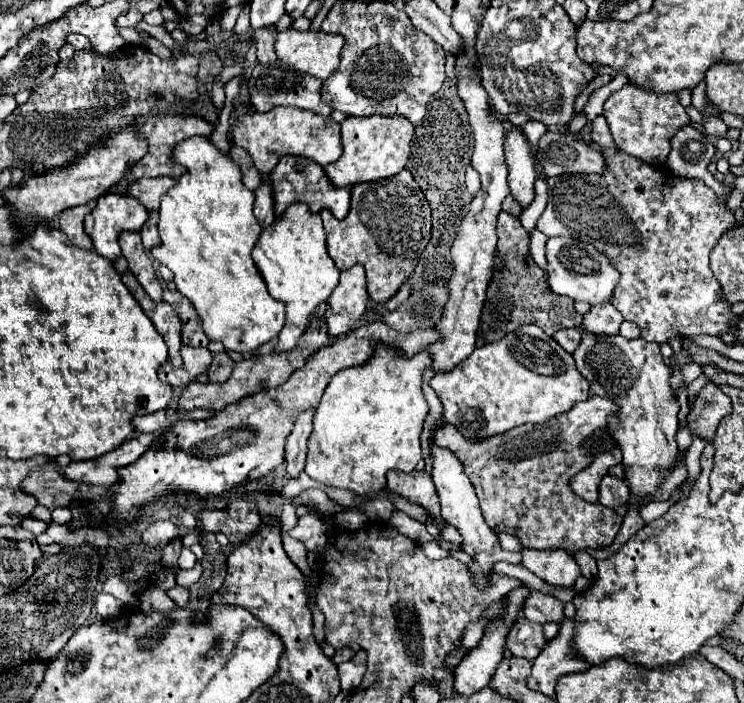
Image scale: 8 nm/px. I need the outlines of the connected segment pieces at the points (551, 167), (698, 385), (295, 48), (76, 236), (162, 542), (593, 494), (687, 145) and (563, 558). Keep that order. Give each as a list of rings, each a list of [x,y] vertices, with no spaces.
[[[547,131],[539,139],[537,161],[541,163],[545,177],[565,173],[603,173],[603,155],[579,139],[571,139],[561,131]]]
[[[703,373],[695,379],[691,384],[688,385],[687,387],[687,393],[688,393],[688,399],[692,399],[693,403],[695,402],[695,399],[699,393],[699,391],[707,385],[709,382],[708,377],[706,377]]]
[[[285,29],[275,37],[277,57],[301,73],[327,79],[339,67],[345,37],[323,31]]]
[[[87,205],[65,209],[59,215],[59,225],[61,225],[61,231],[69,237],[69,241],[73,245],[77,245],[81,249],[87,249],[87,251],[93,251],[93,241],[91,241],[91,237],[83,229],[83,217],[87,213],[89,213]]]
[[[157,521],[153,525],[147,527],[147,531],[143,533],[143,543],[151,549],[163,549],[171,539],[175,539],[179,535],[179,527],[171,521]]]
[[[615,443],[613,449],[603,449],[587,469],[577,473],[573,481],[569,481],[569,487],[573,489],[573,493],[577,493],[577,497],[583,497],[589,503],[597,503],[599,481],[603,479],[603,475],[607,475],[607,469],[617,463],[621,463],[621,451]]]
[[[683,127],[673,137],[673,149],[669,153],[667,167],[673,175],[703,179],[713,189],[717,181],[707,171],[707,165],[711,163],[715,153],[715,145],[709,143],[701,131],[697,131],[695,127]]]
[[[521,549],[521,555],[523,565],[549,585],[571,587],[581,575],[579,565],[569,553],[565,553],[565,549]]]

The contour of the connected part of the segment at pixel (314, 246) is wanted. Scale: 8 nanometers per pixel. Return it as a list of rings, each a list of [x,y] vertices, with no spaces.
[[[293,203],[287,211],[277,217],[269,227],[263,229],[251,259],[257,265],[263,281],[267,283],[269,293],[275,299],[287,305],[287,323],[279,333],[277,353],[285,353],[297,345],[297,339],[303,335],[309,315],[317,309],[321,301],[327,301],[333,293],[333,287],[339,283],[339,269],[325,247],[325,229],[319,213],[311,213],[309,205]]]

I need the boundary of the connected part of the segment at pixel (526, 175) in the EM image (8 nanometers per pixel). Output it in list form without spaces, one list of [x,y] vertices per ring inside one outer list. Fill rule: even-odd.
[[[513,125],[505,135],[505,163],[509,169],[511,195],[523,209],[527,209],[535,199],[533,183],[537,179],[537,173],[529,141],[525,141],[525,135],[517,125]]]

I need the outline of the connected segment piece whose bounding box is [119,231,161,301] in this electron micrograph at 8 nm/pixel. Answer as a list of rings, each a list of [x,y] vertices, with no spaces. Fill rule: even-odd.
[[[139,231],[133,233],[123,233],[119,237],[119,245],[123,251],[123,257],[129,263],[129,271],[137,277],[141,287],[147,291],[147,295],[153,301],[161,301],[161,281],[155,275],[155,269],[151,265],[151,259],[141,243]]]

